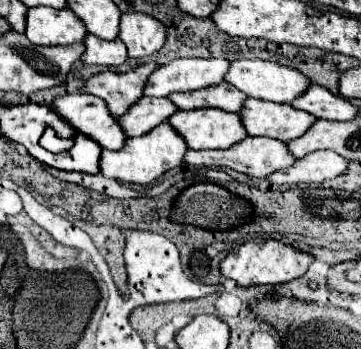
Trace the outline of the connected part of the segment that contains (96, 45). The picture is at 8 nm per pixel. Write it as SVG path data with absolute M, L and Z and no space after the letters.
M93 34L85 36L85 52L81 62L99 66L121 66L127 60L127 48L119 40L101 40Z

